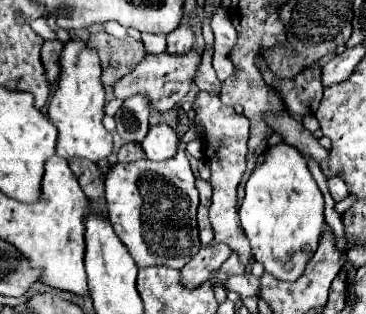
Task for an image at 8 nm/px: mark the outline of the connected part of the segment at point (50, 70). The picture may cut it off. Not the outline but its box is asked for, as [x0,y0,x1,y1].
[41,40,63,84]

